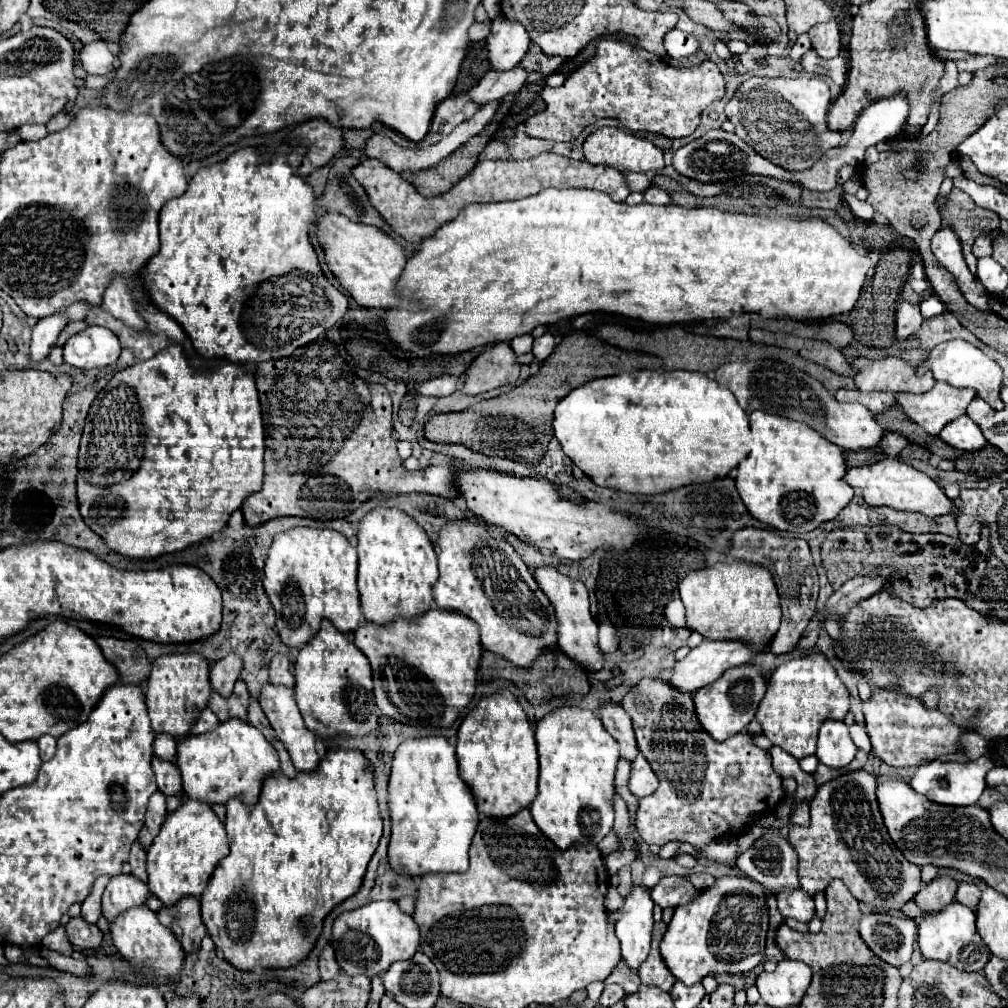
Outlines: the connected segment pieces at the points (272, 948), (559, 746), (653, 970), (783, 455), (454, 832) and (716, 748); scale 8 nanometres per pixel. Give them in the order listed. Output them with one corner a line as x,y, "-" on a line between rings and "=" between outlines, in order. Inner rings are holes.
332,748
326,752
326,756
320,760
318,768
312,772
298,772
294,778
286,778
282,772
272,772
270,776
266,776
262,780
262,792
256,804
248,806
244,804
240,798
230,798
226,802
228,814
224,820
226,832
228,832
228,842
230,842
230,854
226,858
222,858
218,862
218,866
214,868
204,894
200,896
200,904
202,904
202,920
208,928
208,934
212,936
216,948
222,950
224,958
228,962
232,962
236,968
240,970
252,970
256,966
260,968
288,968
288,966
296,966
300,960
304,960
308,956
308,952
312,950
316,938
322,932
322,920
324,916
340,902
344,902
346,898
350,898
362,884
366,866
380,842
382,836
382,816
380,816
380,808
378,808
378,794
376,794
376,786
374,786
374,768
370,766
370,760
360,752
360,750
344,750
344,748
=
562,706
536,724
536,746
540,756
538,796
530,812
540,830
566,850
570,844
598,844
614,824
614,772
620,758
618,742
606,732
592,710
=
656,922
654,932
652,932
652,950
650,950
646,962
642,962
642,966
638,968
638,976
644,984
654,984
654,986
670,992
676,978
674,978
674,974
670,974
668,966
664,964
664,960
660,956
660,942
662,942
664,932
666,932
666,924
=
754,410
750,414
752,450
738,464
736,488
748,512
776,528
788,532
810,532
822,522
834,520
852,500
852,488
842,480
846,460
840,446
826,442
804,422
794,422
778,414
=
444,736
406,738
394,752
388,792
392,818
392,838
388,846
390,866
400,874
406,872
410,876
422,876
426,872
464,872
468,868
468,848
480,814
472,790
458,774
454,746
=
644,678
628,690
620,704
634,722
638,750
650,762
660,782
654,794
640,800
636,812
636,830
646,844
664,846
670,840
680,840
702,848
724,834
742,832
752,814
772,812
784,798
782,780
772,770
770,752
758,748
752,742
752,736
744,732
730,736
726,742
714,742
714,738
710,738
710,734
706,734
706,730
702,730
702,724
698,722
690,692
682,692
660,678
-
730,764
736,764
740,768
740,776
728,774

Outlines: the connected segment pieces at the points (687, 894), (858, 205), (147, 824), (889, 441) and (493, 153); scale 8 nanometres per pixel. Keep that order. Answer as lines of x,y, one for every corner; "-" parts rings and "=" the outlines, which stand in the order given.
666,876
650,890
652,900
660,908
668,908
668,906
676,908
680,904
694,900
698,894
700,894
700,890
696,890
688,880
684,882
680,876
=
843,190
842,199
847,203
855,218
860,218
860,220
872,220
872,216
874,216
876,210
874,210
867,201
859,200
855,195
845,193
=
158,790
150,796
148,810
146,810
146,820
144,820
144,826
138,834
138,842
142,842
144,848
148,848
152,844
152,840
156,838
164,816
166,816
166,796
=
886,432
884,438
882,438
882,442
880,442
882,452
884,452
888,458
896,458
906,444
908,444
908,440
902,438
902,434
898,434
898,432
=
496,140
490,142
486,146
486,150
480,154
480,160
506,160
506,158
510,158
510,152
508,152
506,144
496,142

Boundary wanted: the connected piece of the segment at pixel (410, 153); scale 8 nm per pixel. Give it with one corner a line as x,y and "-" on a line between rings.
490,102
490,104
482,106
470,120
462,122
460,126
454,128
454,132
450,132
450,134
444,136
438,144
432,144
432,146
428,146
428,148
416,148
416,150
412,150
412,148
402,148
402,146
394,144
390,138
380,136
380,134
374,134
374,136
366,142
366,156
368,156
368,158
378,158
378,160
382,160
386,166
390,166
390,168
396,170
396,172
406,172
406,170
412,170
412,172
414,172
414,170
424,170
424,168
436,166
436,164
442,162
444,158
448,158
454,150
458,150
464,142
468,142
470,138
474,138
476,134
480,134
480,132
484,130
484,126
494,118
498,106
500,106
500,102

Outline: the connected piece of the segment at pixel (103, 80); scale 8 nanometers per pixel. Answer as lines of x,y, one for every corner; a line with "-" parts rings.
116,68
106,76
88,76
86,78
86,88
98,88
100,90
100,88
104,88
106,84
110,84
114,80
114,74
116,74

